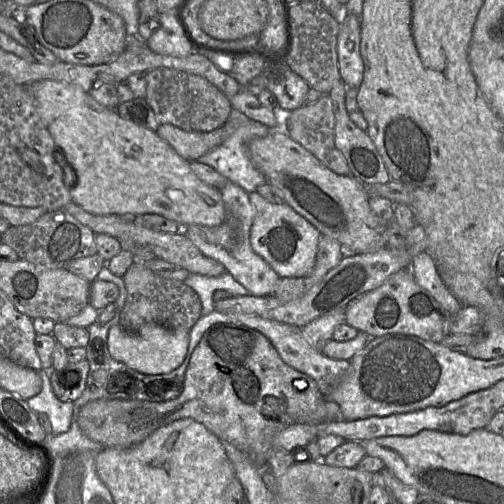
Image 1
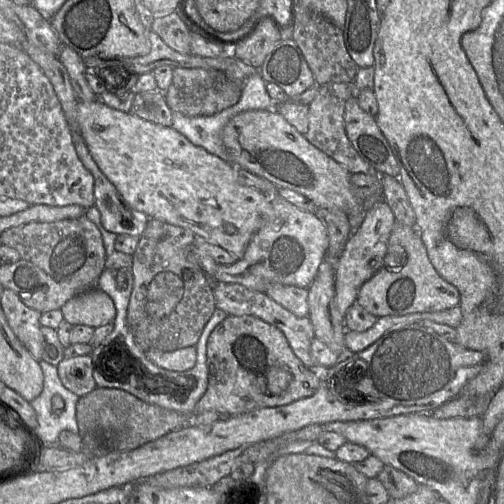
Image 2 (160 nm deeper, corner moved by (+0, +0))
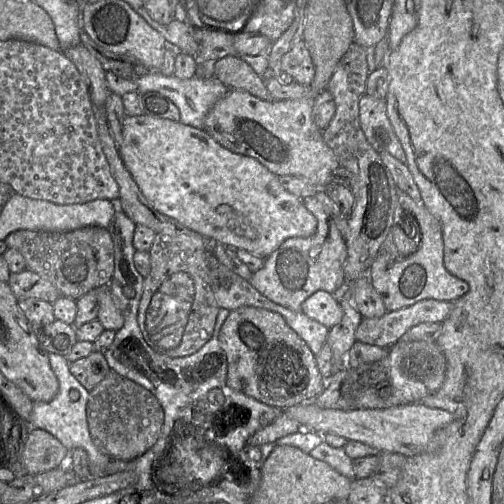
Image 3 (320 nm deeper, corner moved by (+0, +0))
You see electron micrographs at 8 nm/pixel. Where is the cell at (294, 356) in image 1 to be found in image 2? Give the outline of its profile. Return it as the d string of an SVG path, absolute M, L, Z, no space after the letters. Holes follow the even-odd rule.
M216 283L214 288L215 305L229 316L254 316L283 332L294 354L308 368L318 369L311 356L311 343L315 339L313 325L308 317L298 317L267 296L266 293L253 291L239 284Z

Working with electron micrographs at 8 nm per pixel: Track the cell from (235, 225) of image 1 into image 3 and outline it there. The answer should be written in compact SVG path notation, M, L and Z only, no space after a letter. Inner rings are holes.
M319 290L308 297L302 304L302 310L308 317L332 328L343 318L343 309L338 298L324 290Z

